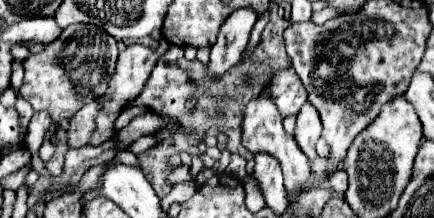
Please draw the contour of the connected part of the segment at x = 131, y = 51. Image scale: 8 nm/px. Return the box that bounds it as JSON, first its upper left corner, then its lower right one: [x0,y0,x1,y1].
[88,42,166,146]

